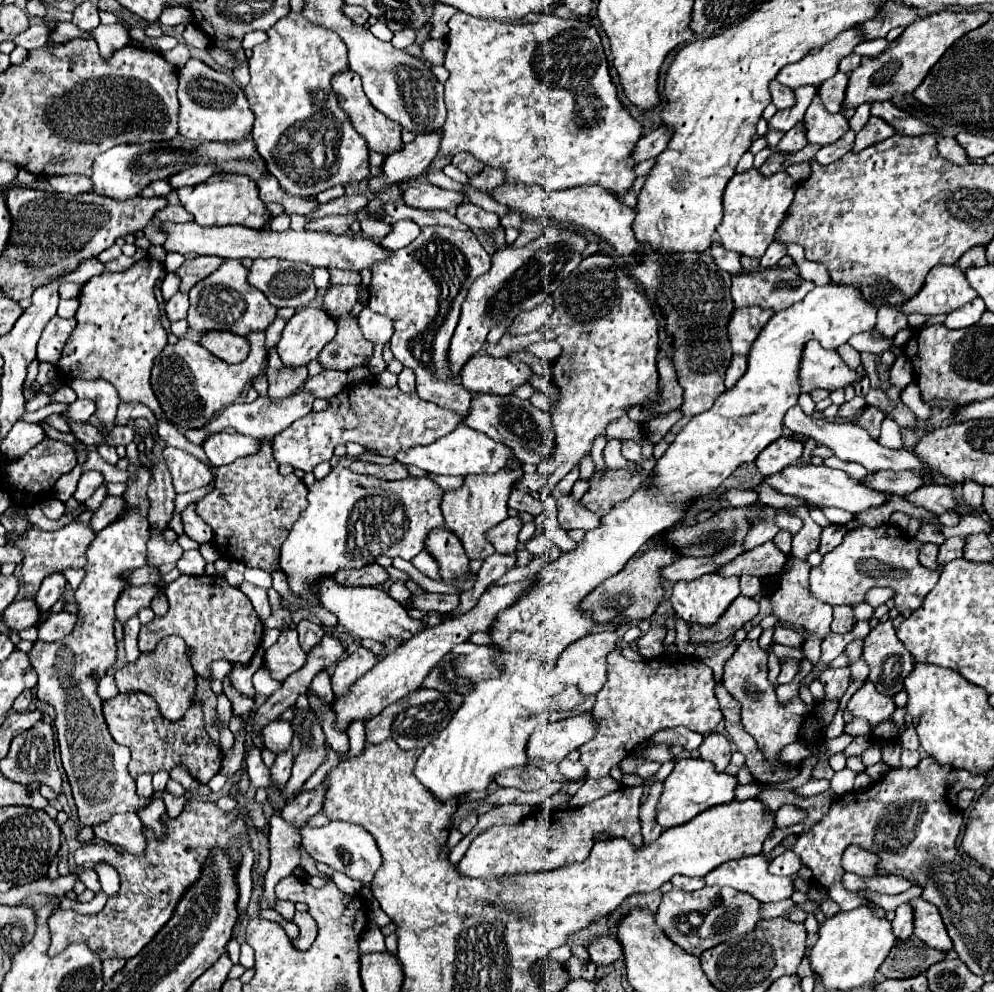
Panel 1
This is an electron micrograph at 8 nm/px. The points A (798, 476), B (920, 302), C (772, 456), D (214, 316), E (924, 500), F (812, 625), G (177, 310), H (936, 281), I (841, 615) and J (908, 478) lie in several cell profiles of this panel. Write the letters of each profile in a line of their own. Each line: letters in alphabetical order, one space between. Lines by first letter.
A
B H
C
D
E
F
G
I
J

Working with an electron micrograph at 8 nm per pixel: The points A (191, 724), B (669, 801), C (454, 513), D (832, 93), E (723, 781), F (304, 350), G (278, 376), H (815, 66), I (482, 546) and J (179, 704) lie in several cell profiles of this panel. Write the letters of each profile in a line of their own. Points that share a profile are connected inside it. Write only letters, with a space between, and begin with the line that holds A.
A
B E
C I
D
F
G
H
J

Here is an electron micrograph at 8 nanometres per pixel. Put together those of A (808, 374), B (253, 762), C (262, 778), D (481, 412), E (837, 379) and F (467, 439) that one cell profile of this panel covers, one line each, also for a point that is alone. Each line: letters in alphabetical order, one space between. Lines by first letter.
A E
B C
D
F

